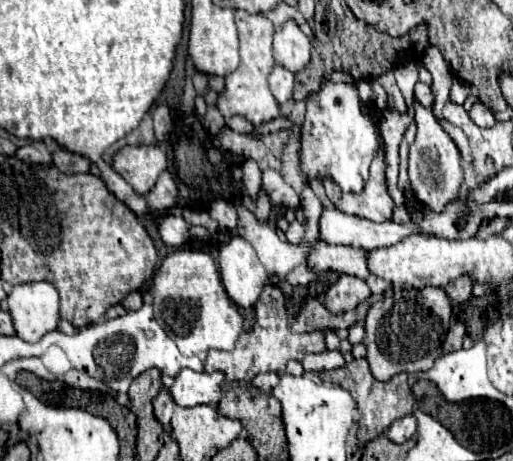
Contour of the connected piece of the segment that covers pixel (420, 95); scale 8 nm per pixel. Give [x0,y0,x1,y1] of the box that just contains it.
[415,82,433,108]

